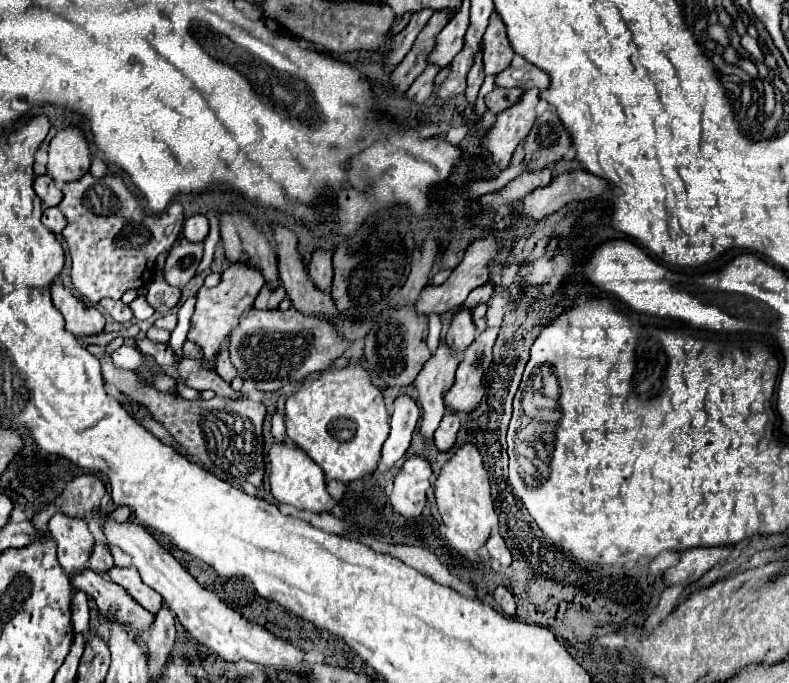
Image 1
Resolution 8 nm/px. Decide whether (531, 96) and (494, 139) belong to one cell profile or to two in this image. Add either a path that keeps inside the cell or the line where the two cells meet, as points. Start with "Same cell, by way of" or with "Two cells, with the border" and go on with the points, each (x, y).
Same cell, by way of (513, 120), (508, 136)

